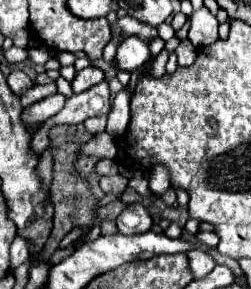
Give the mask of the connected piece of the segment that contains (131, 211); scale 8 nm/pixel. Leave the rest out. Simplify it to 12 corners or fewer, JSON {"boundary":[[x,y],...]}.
{"boundary":[[130,204],[116,224],[122,234],[152,230],[150,212],[142,204]]}

